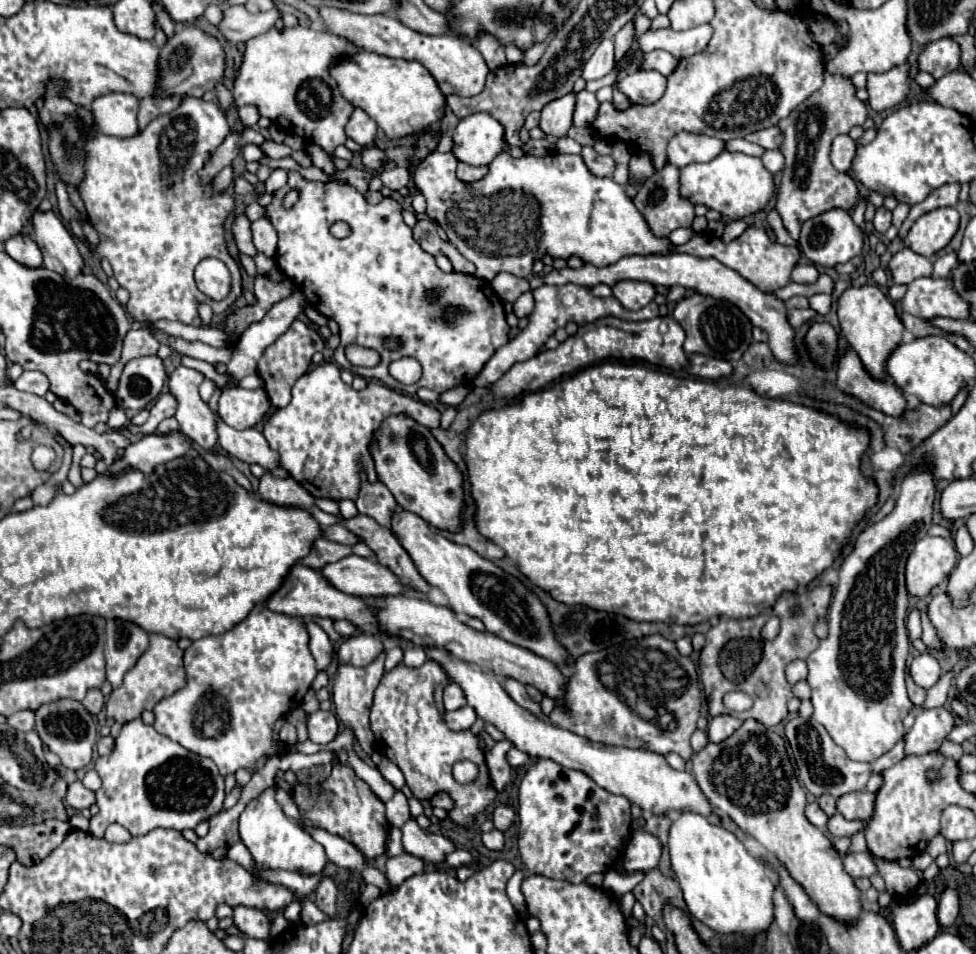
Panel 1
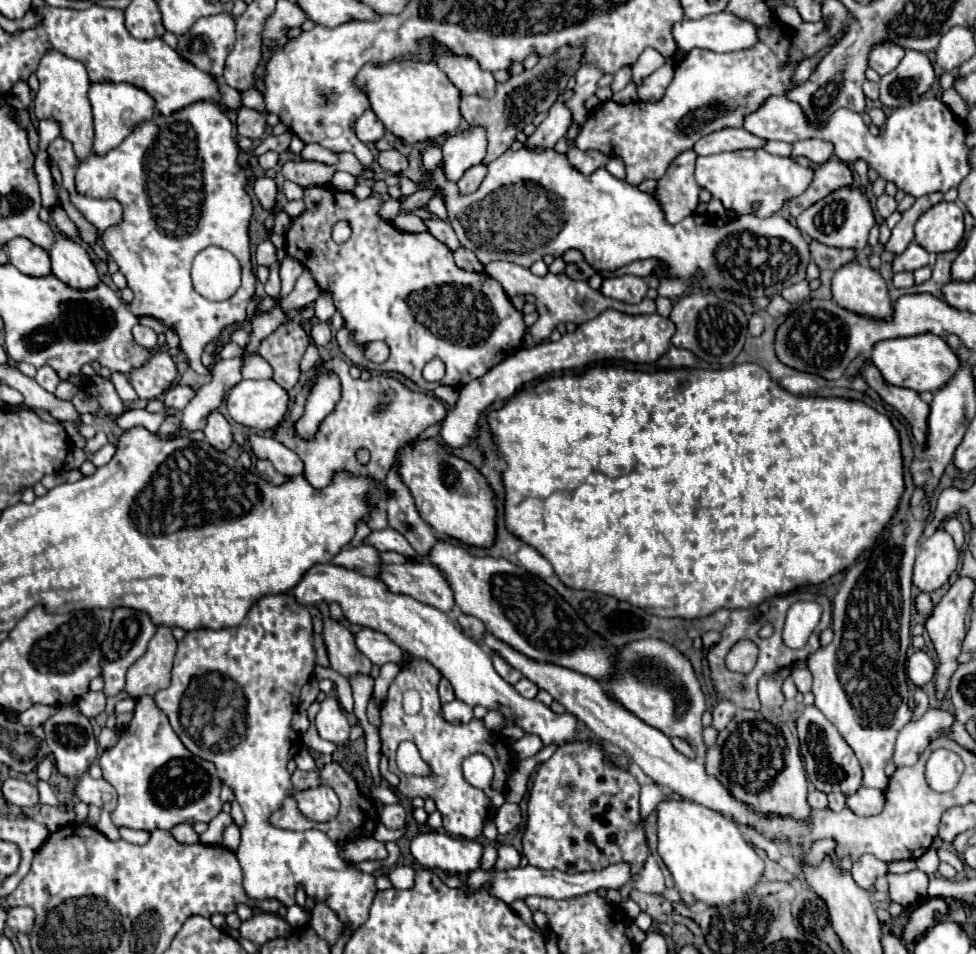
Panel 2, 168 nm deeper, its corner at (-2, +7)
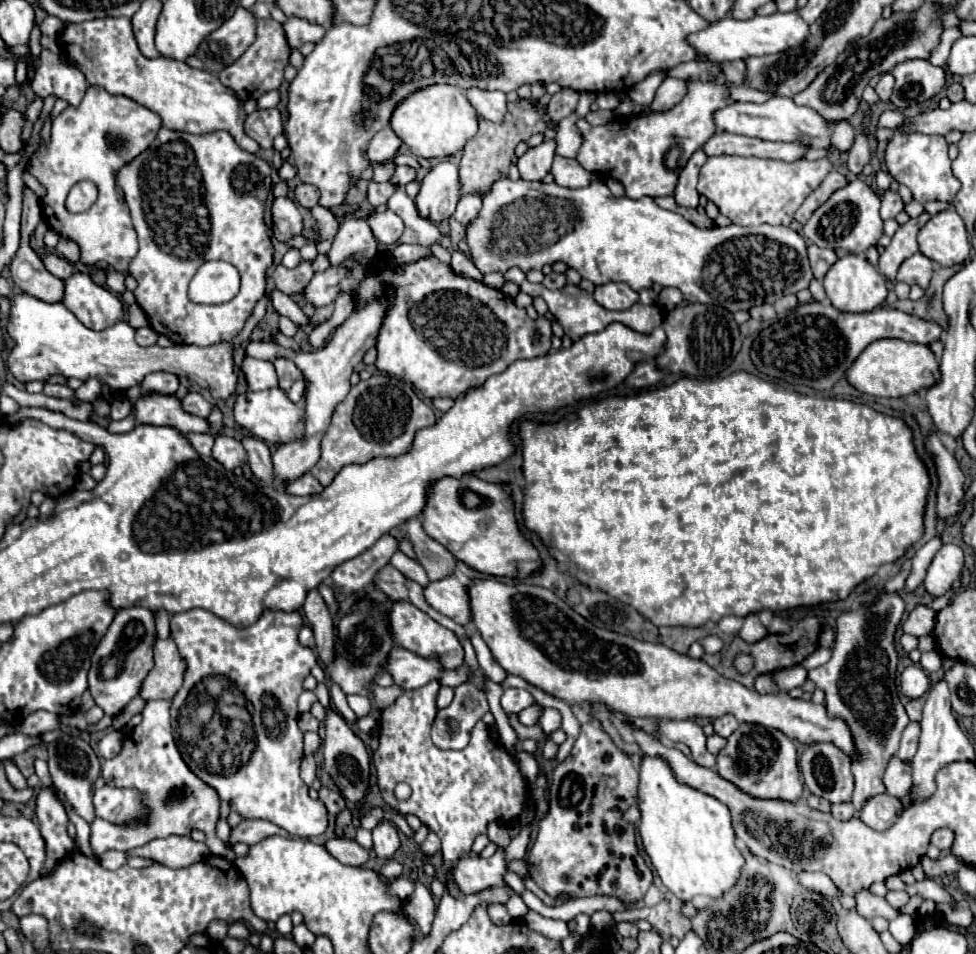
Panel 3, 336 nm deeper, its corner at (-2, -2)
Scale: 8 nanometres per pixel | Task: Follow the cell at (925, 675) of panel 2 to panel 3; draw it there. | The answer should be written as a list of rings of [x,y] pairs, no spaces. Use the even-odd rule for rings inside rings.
[[[909,665],[901,675],[901,693],[909,699],[919,699],[929,689],[929,677],[919,665]]]

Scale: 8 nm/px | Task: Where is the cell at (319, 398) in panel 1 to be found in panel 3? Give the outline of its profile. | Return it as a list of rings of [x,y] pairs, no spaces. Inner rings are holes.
[[[375,375],[369,381],[359,381],[357,385],[351,387],[347,399],[337,405],[337,413],[325,433],[325,443],[321,443],[321,459],[313,467],[313,477],[323,487],[327,487],[333,481],[335,473],[339,473],[339,469],[343,469],[345,465],[361,465],[361,463],[367,463],[377,457],[405,455],[413,447],[415,433],[419,429],[431,427],[431,425],[435,425],[433,409],[429,405],[425,405],[405,381],[391,377],[391,375]]]

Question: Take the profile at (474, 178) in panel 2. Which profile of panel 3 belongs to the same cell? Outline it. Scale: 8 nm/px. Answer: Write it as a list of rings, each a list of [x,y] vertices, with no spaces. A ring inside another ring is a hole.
[[[467,193],[457,203],[457,211],[453,213],[453,217],[461,225],[467,225],[479,213],[479,209],[481,209],[481,197],[479,197],[479,193]]]

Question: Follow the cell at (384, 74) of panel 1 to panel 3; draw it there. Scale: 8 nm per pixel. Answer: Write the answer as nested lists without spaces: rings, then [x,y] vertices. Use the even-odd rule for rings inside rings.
[[[429,85],[407,95],[395,109],[389,121],[395,135],[417,157],[449,157],[463,149],[463,145],[475,135],[477,113],[455,85]]]

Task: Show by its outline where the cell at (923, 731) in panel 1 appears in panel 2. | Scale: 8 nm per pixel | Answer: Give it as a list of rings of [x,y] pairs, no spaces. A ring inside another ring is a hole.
[[[929,708],[927,714],[915,722],[909,722],[897,736],[893,762],[895,768],[913,766],[919,760],[919,754],[929,746],[929,742],[945,728],[951,728],[953,716],[943,708]]]

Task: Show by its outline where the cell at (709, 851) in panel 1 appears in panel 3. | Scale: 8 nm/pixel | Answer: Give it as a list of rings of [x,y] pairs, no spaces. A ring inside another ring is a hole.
[[[643,757],[639,767],[641,839],[663,885],[681,901],[695,897],[723,897],[731,891],[743,871],[745,859],[735,847],[735,829],[729,809],[711,795],[677,783],[661,757]]]

